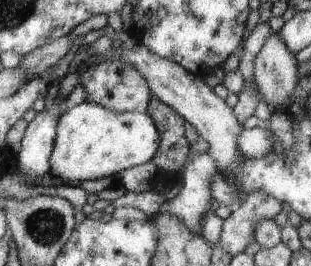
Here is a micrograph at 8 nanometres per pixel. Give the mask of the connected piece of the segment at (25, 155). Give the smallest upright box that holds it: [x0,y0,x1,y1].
[16,97,66,183]

